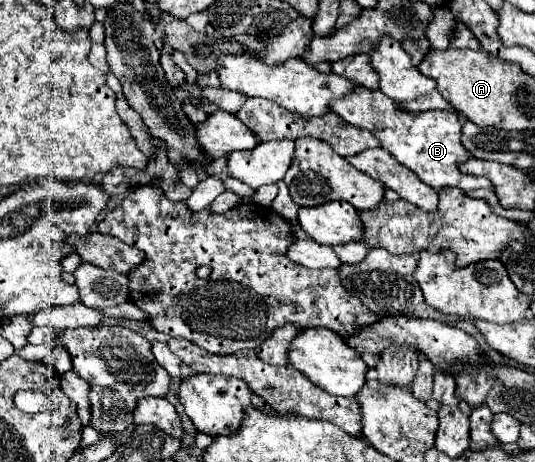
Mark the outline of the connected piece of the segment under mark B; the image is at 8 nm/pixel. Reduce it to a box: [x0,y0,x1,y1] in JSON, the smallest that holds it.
[329,86,493,190]

